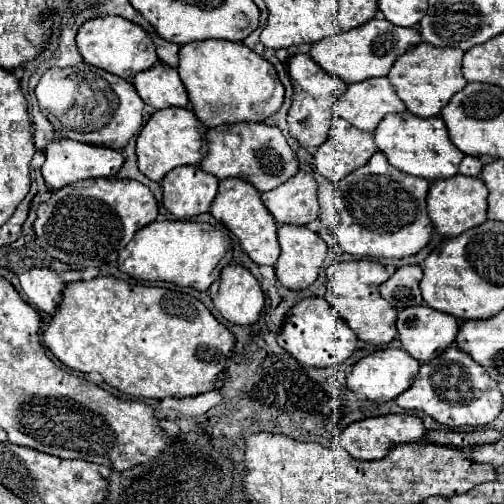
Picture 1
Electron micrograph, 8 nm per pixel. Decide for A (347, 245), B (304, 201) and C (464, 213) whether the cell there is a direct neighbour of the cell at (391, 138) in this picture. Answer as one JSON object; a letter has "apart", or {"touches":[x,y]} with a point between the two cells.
{"A":{"touches":[400,169]},"B":"apart","C":{"touches":[444,178]}}

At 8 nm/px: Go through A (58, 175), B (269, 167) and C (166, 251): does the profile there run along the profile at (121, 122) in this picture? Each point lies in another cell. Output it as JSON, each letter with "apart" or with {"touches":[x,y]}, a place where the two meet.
{"A":{"touches":[89,143]},"B":"apart","C":"apart"}

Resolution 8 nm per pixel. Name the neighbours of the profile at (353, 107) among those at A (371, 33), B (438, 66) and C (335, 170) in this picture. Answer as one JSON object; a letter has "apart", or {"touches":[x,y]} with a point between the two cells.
{"A":{"touches":[366,79]},"B":{"touches":[397,93]},"C":{"touches":[354,125]}}

